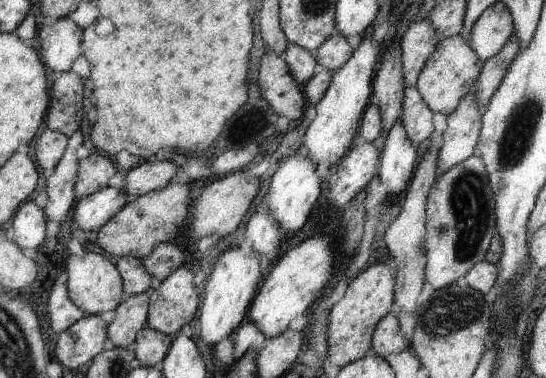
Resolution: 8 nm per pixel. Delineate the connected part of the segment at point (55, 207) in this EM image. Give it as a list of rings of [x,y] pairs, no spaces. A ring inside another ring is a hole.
[[[78,128],[71,136],[66,149],[65,155],[61,157],[61,161],[54,170],[53,175],[47,179],[45,195],[48,195],[47,205],[45,207],[46,215],[51,219],[52,226],[56,231],[56,227],[64,225],[70,209],[75,206],[77,202],[77,197],[75,196],[75,185],[78,181],[78,168],[79,160],[76,156],[76,150],[84,143],[84,135],[80,128]]]

